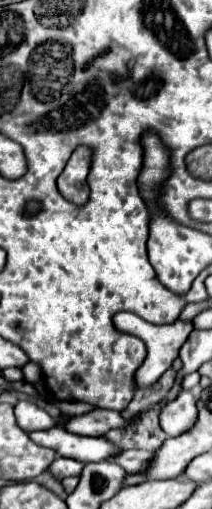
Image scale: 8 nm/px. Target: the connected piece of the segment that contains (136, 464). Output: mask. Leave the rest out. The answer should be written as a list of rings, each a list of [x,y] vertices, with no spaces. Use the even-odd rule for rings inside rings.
[[[117,451],[109,461],[119,463],[127,473],[135,473],[143,467],[143,463],[151,457],[147,451]]]

